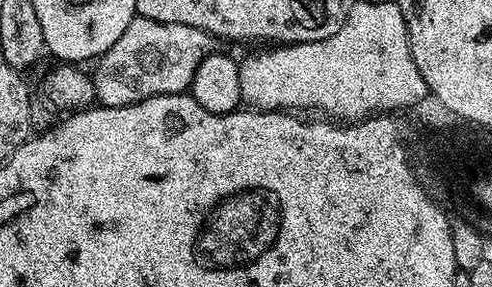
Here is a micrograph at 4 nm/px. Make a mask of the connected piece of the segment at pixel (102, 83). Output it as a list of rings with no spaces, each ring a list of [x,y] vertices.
[[[135,16],[132,24],[124,28],[124,33],[108,52],[93,63],[92,77],[94,79],[95,99],[103,106],[127,106],[140,100],[148,100],[152,96],[165,94],[187,93],[192,84],[192,76],[196,76],[196,68],[200,68],[200,60],[215,53],[216,39],[200,28],[192,28],[186,24],[164,24],[156,20],[148,20]]]

